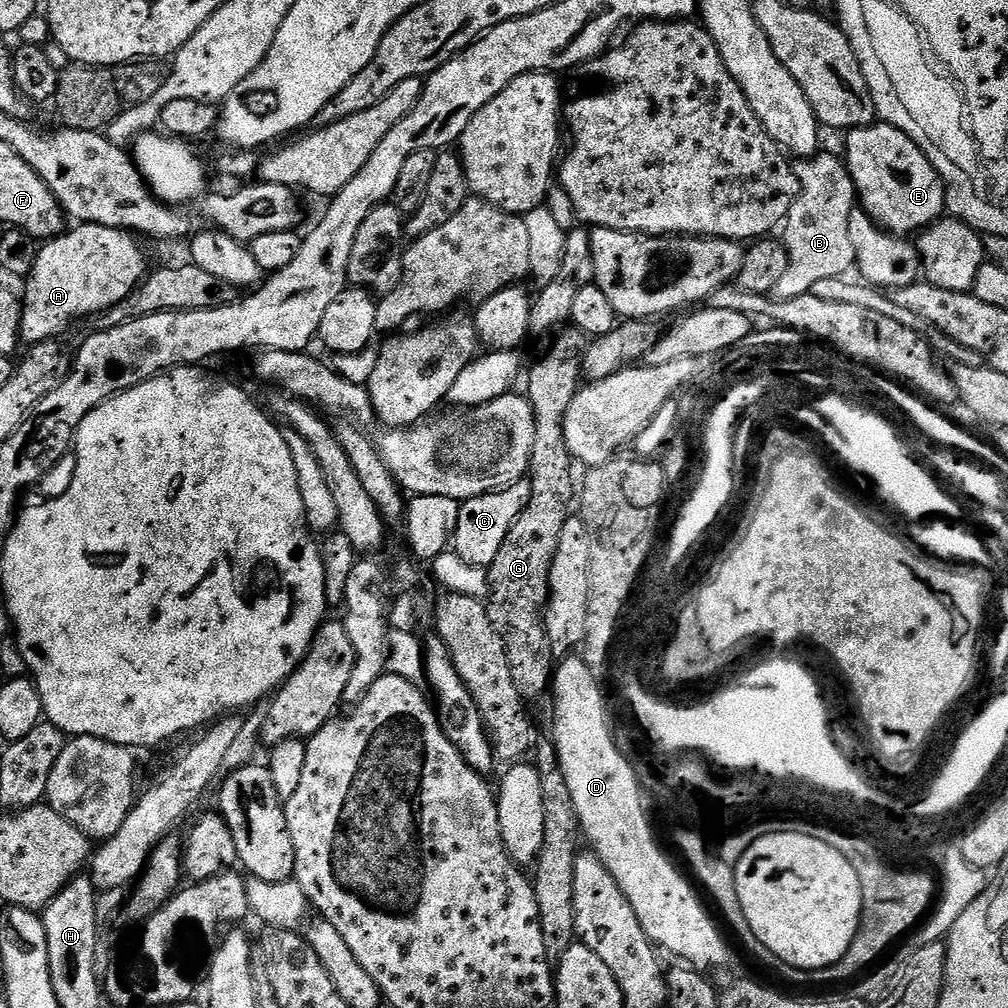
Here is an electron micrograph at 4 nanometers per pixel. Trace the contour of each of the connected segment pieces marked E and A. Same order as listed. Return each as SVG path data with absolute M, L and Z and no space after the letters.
M883 122L870 124L867 128L851 129L847 136L846 163L848 173L852 175L856 187L858 204L877 226L886 232L891 232L894 236L908 238L927 228L928 225L936 223L945 215L944 183L923 153L921 145L913 137L902 134L902 130Z
M78 224L75 225L74 230L65 231L57 237L53 237L51 240L47 241L38 251L35 258L35 264L32 267L31 273L26 277L26 283L28 284L22 291L22 307L20 310L20 339L25 345L31 346L33 344L41 344L47 340L54 340L63 337L63 332L71 326L75 320L84 320L89 316L89 318L95 318L100 315L100 313L110 310L116 304L121 304L123 300L129 299L132 293L136 290L136 285L140 283L147 271L148 266L146 266L146 260L144 254L136 242L137 237L128 232L127 229L114 228L114 227L104 227L101 224Z

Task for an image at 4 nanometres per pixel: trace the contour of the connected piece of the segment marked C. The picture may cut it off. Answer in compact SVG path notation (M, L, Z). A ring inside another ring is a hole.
M527 479L519 480L509 488L497 492L487 492L478 498L470 498L460 505L456 532L453 533L451 543L454 551L462 562L479 568L489 568L502 550L502 542L506 542L506 534L514 526L516 519L526 510L526 502L530 502L531 483Z

